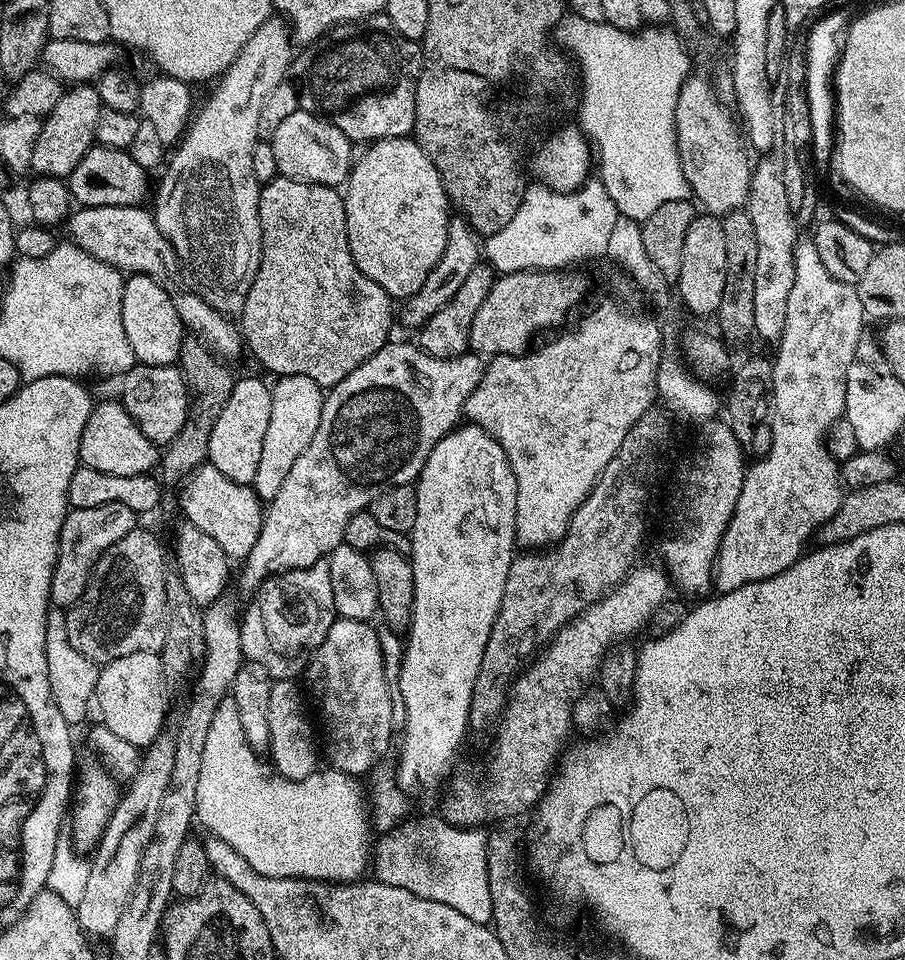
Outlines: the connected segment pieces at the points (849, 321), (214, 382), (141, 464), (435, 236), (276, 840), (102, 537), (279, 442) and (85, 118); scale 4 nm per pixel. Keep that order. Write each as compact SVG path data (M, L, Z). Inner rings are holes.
M801 238L796 242L794 250L794 287L790 289L790 298L786 302L786 330L782 330L782 338L775 349L776 356L772 360L772 378L770 381L770 425L772 424L772 445L768 448L768 453L761 460L756 460L747 465L742 482L742 494L738 494L738 506L734 506L734 514L730 518L730 526L726 526L726 534L722 534L720 549L716 555L716 570L714 573L714 588L717 593L738 590L750 582L762 582L766 578L774 578L774 574L782 574L794 562L798 562L806 551L808 539L812 540L817 532L826 522L830 522L840 510L840 504L844 500L846 492L842 487L840 479L840 464L828 452L826 437L832 428L832 423L841 419L844 414L844 403L846 402L846 370L854 362L854 350L858 350L858 342L861 336L865 335L866 317L862 310L862 302L858 298L853 285L835 280L826 270L822 262L823 258L818 255L818 250L810 238Z
M185 339L178 367L188 387L191 399L188 401L188 417L186 426L178 430L178 438L171 440L163 449L159 461L159 471L164 471L163 479L179 485L181 481L192 475L201 464L205 463L210 450L210 430L214 430L214 422L218 422L218 414L222 414L222 406L230 398L230 390L234 383L234 375L227 363L209 350L201 340Z
M119 399L104 400L101 404L99 401L93 407L90 418L86 418L86 426L82 430L82 438L80 439L80 463L86 468L102 470L102 474L126 474L127 476L148 474L157 467L158 448L157 445L150 442L150 438L146 438L146 434L142 434L142 430L138 430L134 418L130 418L130 414Z
M406 136L386 138L369 143L365 148L368 149L361 156L359 153L353 163L342 192L350 254L366 278L378 282L388 296L403 302L426 282L426 274L434 270L438 258L442 258L442 250L446 250L450 201L442 186L440 172L415 139Z
M223 700L218 710L214 710L210 731L206 734L195 819L199 823L201 820L211 835L222 838L222 842L238 850L260 876L321 882L359 881L367 868L369 871L370 853L374 848L374 825L365 785L363 788L357 777L331 766L325 767L325 772L317 770L301 780L271 780L264 774L259 760L250 742L246 742L234 701Z
M106 502L106 506L86 506L72 508L62 522L62 530L58 538L58 558L54 562L54 574L50 578L50 601L57 609L73 608L82 598L92 567L98 558L114 542L122 542L126 534L130 534L138 526L138 513L130 510L130 506L121 506L118 502Z
M282 376L275 383L271 385L270 426L266 426L262 458L258 461L258 470L250 485L264 502L278 494L278 486L282 486L286 474L290 474L290 466L294 466L298 454L310 446L310 438L314 438L314 433L318 431L318 422L322 422L322 406L326 395L325 389L316 384L314 378Z
M91 83L78 84L65 90L58 104L43 117L40 133L34 142L31 171L41 176L67 178L74 166L82 162L82 154L96 144L101 107L98 90Z

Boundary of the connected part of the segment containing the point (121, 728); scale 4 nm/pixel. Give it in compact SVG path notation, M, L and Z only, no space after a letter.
M157 653L126 654L126 658L114 658L114 662L100 668L94 708L100 711L102 723L118 734L118 738L143 750L156 741L160 732L165 731L164 692L166 685Z

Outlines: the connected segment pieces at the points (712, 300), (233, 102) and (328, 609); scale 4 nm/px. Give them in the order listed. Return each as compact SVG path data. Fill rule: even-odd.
M698 214L690 227L686 229L686 243L682 246L682 270L674 282L678 299L685 309L687 307L696 316L711 317L718 310L718 302L722 302L722 289L726 286L726 230L723 223L715 215Z
M273 14L250 34L234 62L219 77L220 85L208 102L191 117L177 152L173 156L171 153L163 169L160 189L154 192L158 230L166 234L190 276L192 271L200 295L214 310L225 314L242 310L254 274L258 274L262 254L258 202L262 186L254 178L252 151L260 140L258 114L262 102L274 86L285 83L284 75L294 64L292 48L290 25L279 14Z
M327 559L319 560L309 568L295 568L289 572L280 572L262 582L257 592L253 592L247 601L248 609L243 609L240 622L240 637L242 638L242 654L249 664L262 666L273 681L295 681L296 675L303 673L312 659L312 652L326 638L326 630L330 630L332 621L337 619L335 612L338 598L332 585L332 565Z

